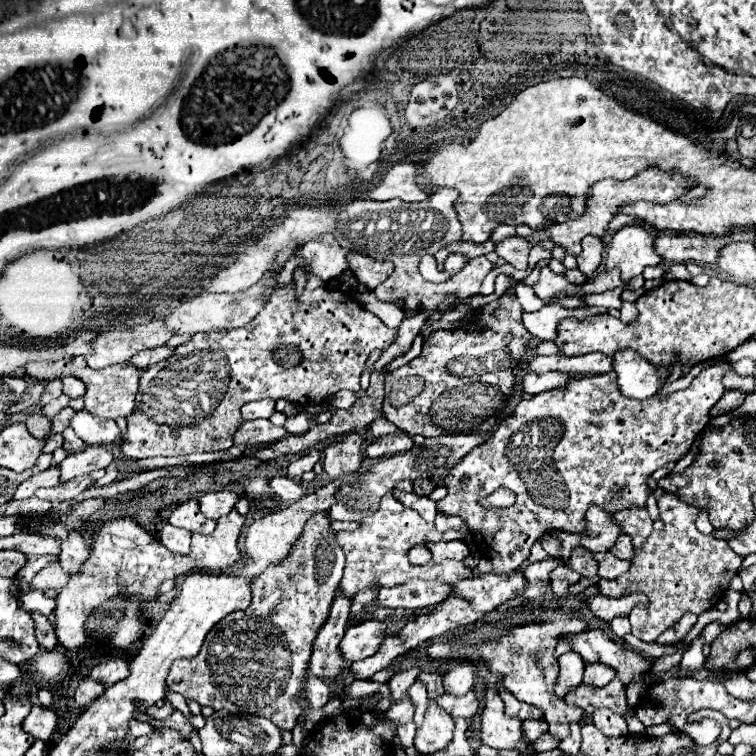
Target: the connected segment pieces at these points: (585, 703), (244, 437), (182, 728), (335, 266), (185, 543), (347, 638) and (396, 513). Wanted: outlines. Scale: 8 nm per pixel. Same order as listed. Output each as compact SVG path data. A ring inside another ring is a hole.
M610 681L604 687L594 687L594 685L586 685L580 683L572 693L568 693L568 697L564 697L568 703L574 703L580 709L590 709L590 713L594 709L606 707L612 709L614 713L624 715L628 705L626 705L626 689L624 685L620 685L620 681Z
M256 419L256 421L246 421L240 431L234 435L236 445L270 445L276 443L276 439L284 437L286 429L272 425L268 419Z
M174 709L174 713L170 715L170 717L166 717L164 721L158 721L158 719L154 719L154 721L150 721L150 725L154 725L154 727L172 727L172 729L176 729L184 739L189 740L190 734L192 732L192 725L180 711L176 711Z
M328 233L328 235L322 235L320 239L316 241L308 241L304 243L300 249L298 249L298 255L302 255L304 259L310 261L308 267L298 267L294 271L294 281L298 285L296 293L300 295L304 291L304 273L312 273L320 279L334 279L338 275L342 275L342 271L348 269L348 261L346 261L346 255L348 255L348 249L340 247L336 243L336 239Z
M166 523L164 529L160 531L160 543L174 553L188 553L190 551L190 535L192 533Z
M364 621L360 625L350 625L348 633L340 641L342 657L348 665L366 659L376 653L384 639L384 629L376 625L376 621Z
M388 493L388 495L382 497L380 509L372 517L364 519L360 529L338 533L338 543L346 553L346 564L339 588L344 593L348 593L348 597L354 597L360 589L366 589L368 585L372 585L373 581L377 581L380 587L390 588L409 579L456 583L460 579L472 577L470 569L461 561L445 560L441 563L435 563L430 560L426 565L413 565L408 561L408 551L414 545L436 543L436 541L442 541L442 539L444 541L462 541L464 539L468 543L468 537L462 535L458 529L448 529L448 533L442 535L434 527L434 523L426 523L424 519L418 517L416 511L400 505L400 501L396 501ZM376 557L380 557L380 559L376 559Z

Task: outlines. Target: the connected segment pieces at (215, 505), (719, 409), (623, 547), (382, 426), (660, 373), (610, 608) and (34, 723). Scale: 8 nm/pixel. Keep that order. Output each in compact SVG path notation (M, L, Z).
M232 491L206 493L200 497L200 511L202 511L202 515L206 515L210 519L220 519L234 509L238 499L240 499L240 495L232 493Z
M728 389L722 395L722 399L712 407L710 417L718 417L718 415L724 415L724 413L730 413L730 411L738 409L744 403L744 399L746 399L746 393L742 393L742 391L730 391Z
M620 535L620 537L616 539L616 543L612 545L610 551L612 551L618 559L632 559L632 555L634 555L634 547L632 547L630 537L628 537L628 535Z
M380 417L380 419L376 419L376 421L370 425L370 429L372 429L374 437L382 437L382 435L394 433L394 431L396 431L396 425L392 425L386 417Z
M630 349L614 357L614 371L618 375L620 391L632 399L652 397L670 377L668 367L652 367L648 365L648 361L644 361Z
M630 593L630 595L624 595L624 597L616 597L616 599L610 599L610 597L604 597L604 595L586 599L590 613L594 617L602 619L602 621L610 621L614 617L630 615L632 607L638 605L638 603L646 603L646 597L640 595L640 593Z
M34 705L30 715L24 719L22 729L26 733L34 735L36 739L50 741L54 729L56 729L56 723L58 723L58 715L52 709L44 709L40 705Z

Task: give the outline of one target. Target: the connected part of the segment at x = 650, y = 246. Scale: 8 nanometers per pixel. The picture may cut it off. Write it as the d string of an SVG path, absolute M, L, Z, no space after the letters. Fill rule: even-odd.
M626 225L612 237L606 269L618 267L624 283L634 275L640 275L646 265L660 263L662 257L654 251L654 235L650 235L642 225Z

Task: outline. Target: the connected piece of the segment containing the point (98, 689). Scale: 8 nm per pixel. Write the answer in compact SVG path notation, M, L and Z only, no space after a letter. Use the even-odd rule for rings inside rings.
M84 677L82 681L80 681L80 685L78 685L78 689L76 689L76 695L74 695L74 699L76 699L76 703L80 705L80 707L86 707L86 705L90 705L96 697L100 697L100 693L104 693L104 685L100 683L100 681L94 681L94 679L90 679L90 677Z

